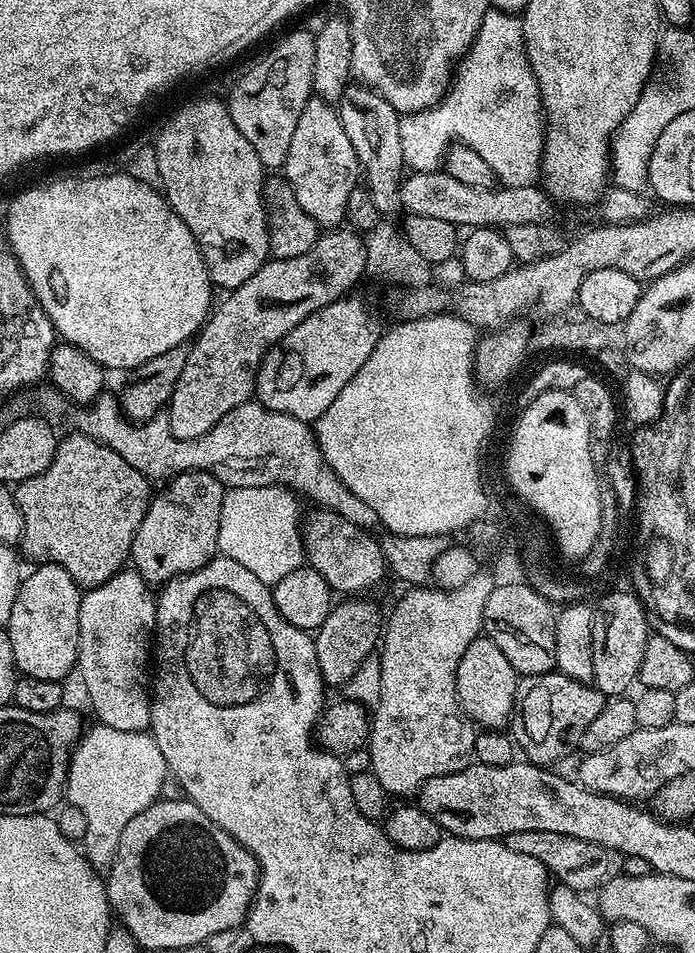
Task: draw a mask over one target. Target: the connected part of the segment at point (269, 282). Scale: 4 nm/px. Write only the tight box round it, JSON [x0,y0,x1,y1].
[166,230,368,440]

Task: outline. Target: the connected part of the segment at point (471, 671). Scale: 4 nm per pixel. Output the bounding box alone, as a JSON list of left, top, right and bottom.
[457,634,518,730]

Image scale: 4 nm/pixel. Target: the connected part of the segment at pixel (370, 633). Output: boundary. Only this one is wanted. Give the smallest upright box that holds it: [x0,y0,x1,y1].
[314,598,382,689]

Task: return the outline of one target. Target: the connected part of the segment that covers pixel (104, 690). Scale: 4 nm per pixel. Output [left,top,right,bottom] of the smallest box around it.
[76,570,156,732]

